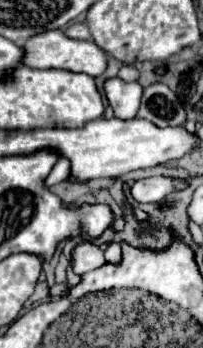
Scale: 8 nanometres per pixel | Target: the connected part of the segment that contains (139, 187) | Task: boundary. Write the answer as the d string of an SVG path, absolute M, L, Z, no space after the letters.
M149 177L149 179L139 179L131 185L131 197L137 203L157 203L175 189L183 189L183 187L185 187L185 179Z

